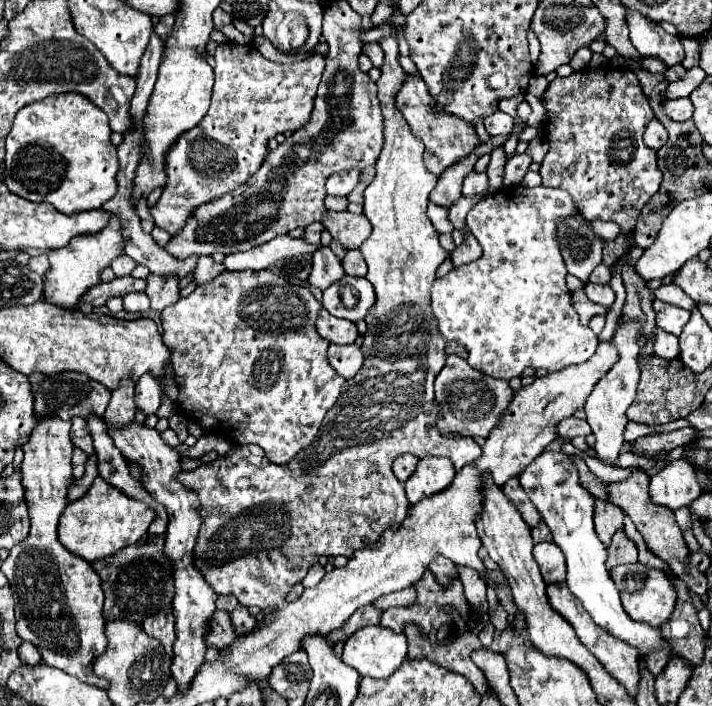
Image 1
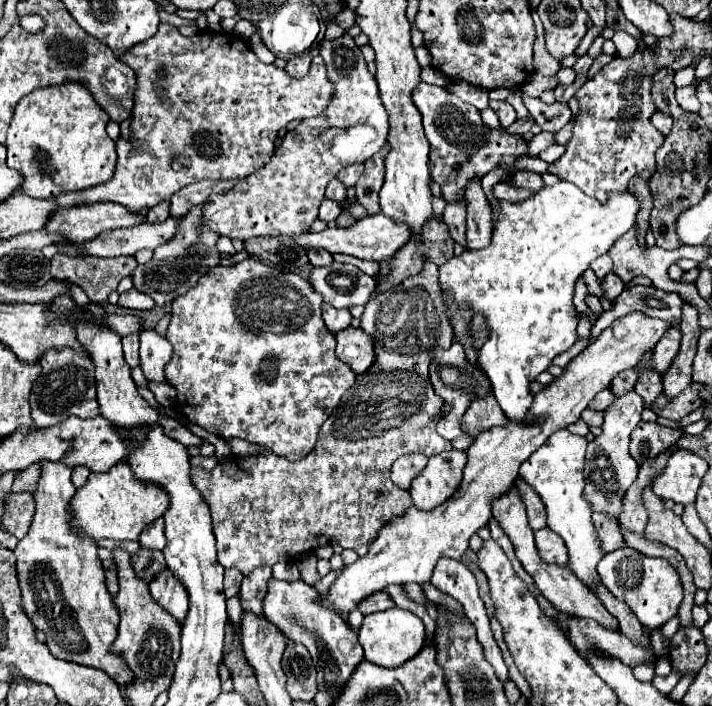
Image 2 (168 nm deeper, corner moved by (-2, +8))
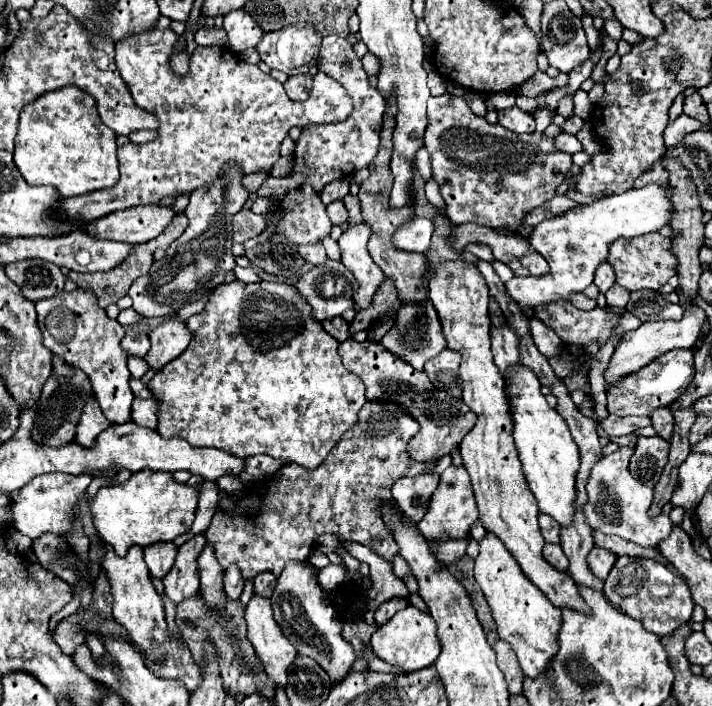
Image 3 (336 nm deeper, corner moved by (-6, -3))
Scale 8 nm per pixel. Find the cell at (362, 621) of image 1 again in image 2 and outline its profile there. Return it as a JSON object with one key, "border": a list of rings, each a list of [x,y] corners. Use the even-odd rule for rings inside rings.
{"border":[[[388,592],[372,594],[372,596],[368,596],[368,600],[362,600],[362,602],[358,604],[358,610],[360,610],[364,616],[366,616],[366,614],[372,614],[372,612],[388,610],[388,608],[394,608],[392,598],[388,596]]]}

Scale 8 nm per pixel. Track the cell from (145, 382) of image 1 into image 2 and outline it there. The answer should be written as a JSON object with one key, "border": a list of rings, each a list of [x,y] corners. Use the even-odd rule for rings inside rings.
{"border":[[[156,330],[140,334],[140,368],[148,382],[164,382],[164,368],[172,358],[172,346]]]}

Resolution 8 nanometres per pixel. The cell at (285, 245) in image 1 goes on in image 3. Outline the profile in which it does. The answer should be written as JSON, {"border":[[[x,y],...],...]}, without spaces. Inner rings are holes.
{"border":[[[416,217],[412,223],[406,223],[404,227],[400,227],[400,231],[396,231],[394,243],[404,251],[424,253],[428,249],[432,231],[434,231],[434,225],[428,217]]]}

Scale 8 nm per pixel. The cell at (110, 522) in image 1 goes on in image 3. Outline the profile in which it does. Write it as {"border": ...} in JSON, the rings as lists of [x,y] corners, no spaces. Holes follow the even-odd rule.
{"border":[[[142,469],[132,473],[126,483],[102,487],[92,501],[94,525],[100,537],[124,555],[132,545],[152,545],[158,541],[172,541],[174,537],[188,533],[194,523],[198,507],[198,489],[174,481],[170,473],[154,473]]]}

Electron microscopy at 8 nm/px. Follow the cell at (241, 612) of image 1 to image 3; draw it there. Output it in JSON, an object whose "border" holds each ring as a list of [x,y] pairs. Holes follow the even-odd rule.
{"border":[[[264,571],[254,577],[254,593],[258,593],[258,595],[270,597],[274,591],[274,585],[276,585],[276,575],[270,571]]]}

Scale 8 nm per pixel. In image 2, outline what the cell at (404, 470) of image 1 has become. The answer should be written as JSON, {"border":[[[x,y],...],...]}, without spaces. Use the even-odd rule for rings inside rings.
{"border":[[[404,454],[392,464],[392,482],[400,488],[408,490],[408,484],[418,476],[418,472],[426,466],[428,458],[424,454]]]}

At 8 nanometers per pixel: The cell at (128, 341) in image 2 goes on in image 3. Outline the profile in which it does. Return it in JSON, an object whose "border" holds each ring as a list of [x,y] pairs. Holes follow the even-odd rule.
{"border":[[[136,325],[126,329],[126,335],[122,337],[122,347],[130,355],[146,355],[150,351],[150,339],[148,339],[148,327]]]}

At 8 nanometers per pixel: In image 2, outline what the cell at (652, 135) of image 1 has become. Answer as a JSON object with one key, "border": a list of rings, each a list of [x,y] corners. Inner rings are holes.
{"border":[[[654,112],[654,114],[652,114],[652,118],[650,118],[650,122],[652,122],[652,126],[654,126],[654,128],[658,128],[664,136],[668,136],[668,134],[670,134],[670,130],[672,130],[672,118],[670,118],[668,114]]]}

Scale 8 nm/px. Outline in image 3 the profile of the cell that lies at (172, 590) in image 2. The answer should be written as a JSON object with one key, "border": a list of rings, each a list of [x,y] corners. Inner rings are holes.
{"border":[[[204,533],[192,537],[190,541],[186,541],[180,549],[178,549],[178,557],[176,563],[172,567],[172,571],[164,577],[164,587],[166,587],[166,595],[174,601],[180,603],[186,597],[192,597],[198,593],[200,589],[200,577],[198,577],[198,565],[196,559],[202,553],[206,543]]]}

